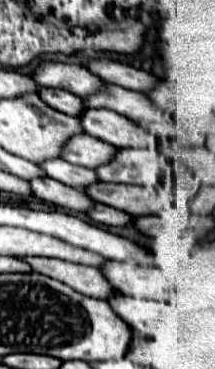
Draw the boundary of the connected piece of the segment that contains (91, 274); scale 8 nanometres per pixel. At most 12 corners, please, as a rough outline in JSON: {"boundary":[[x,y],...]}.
{"boundary":[[29,257],[33,271],[59,279],[83,295],[111,291],[97,267]]}

